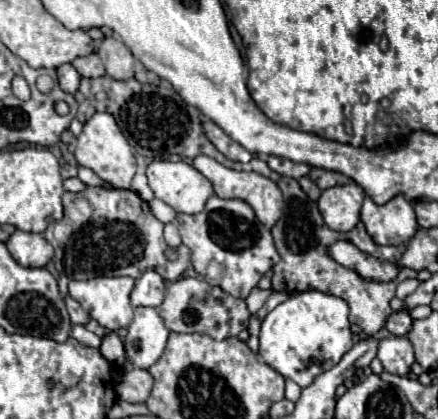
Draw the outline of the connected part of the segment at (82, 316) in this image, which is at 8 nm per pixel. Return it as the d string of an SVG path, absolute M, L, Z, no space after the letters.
M66 295L64 297L64 301L66 301L66 309L68 309L68 315L70 315L70 319L72 319L72 323L78 323L78 325L84 325L90 317L88 317L88 313L78 305L78 301L74 301L70 295Z

